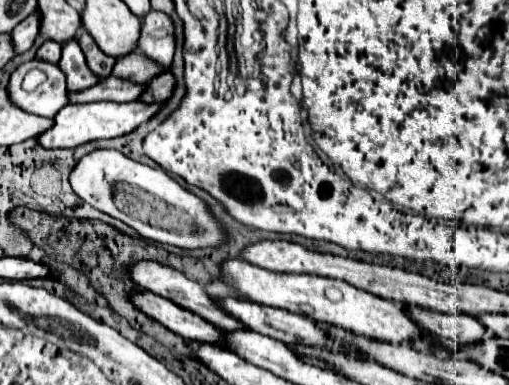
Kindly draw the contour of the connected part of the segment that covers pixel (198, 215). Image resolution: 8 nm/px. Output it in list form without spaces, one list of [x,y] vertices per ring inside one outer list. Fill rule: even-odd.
[[[97,149],[83,155],[71,171],[69,183],[85,203],[115,219],[121,219],[145,239],[183,249],[217,247],[225,239],[217,219],[209,215],[201,199],[187,193],[163,169],[137,163],[115,149]]]

